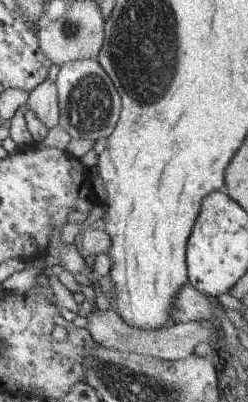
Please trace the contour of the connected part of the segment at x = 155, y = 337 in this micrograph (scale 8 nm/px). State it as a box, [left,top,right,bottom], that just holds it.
[88,308,222,361]

